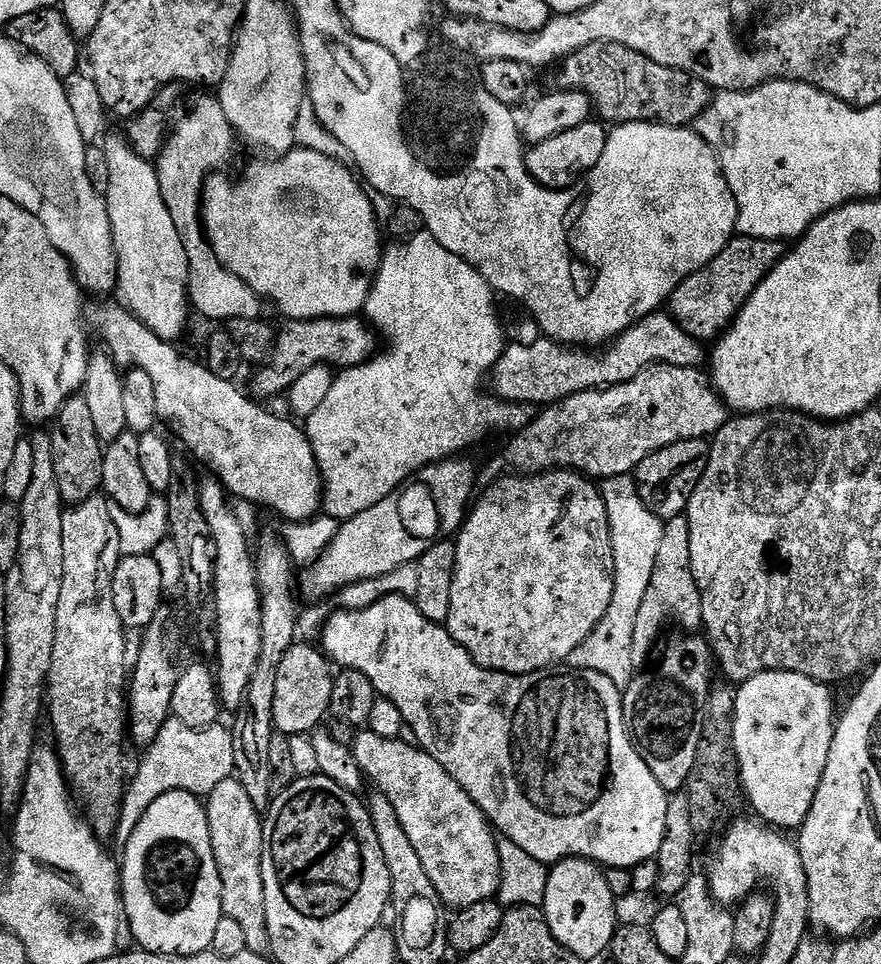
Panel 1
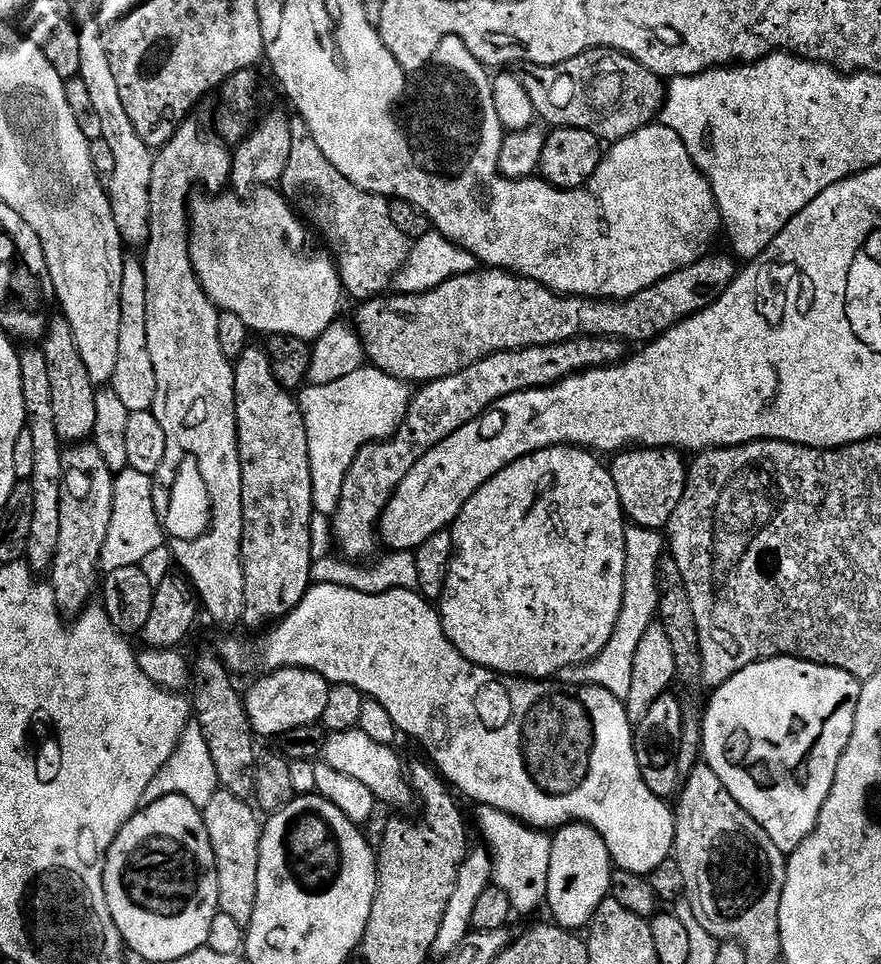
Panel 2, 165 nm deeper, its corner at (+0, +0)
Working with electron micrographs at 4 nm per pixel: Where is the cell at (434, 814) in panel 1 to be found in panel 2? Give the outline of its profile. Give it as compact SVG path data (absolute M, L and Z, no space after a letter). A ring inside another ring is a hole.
M354 727L345 732L328 732L325 735L322 763L334 770L342 770L342 774L350 774L350 778L358 778L366 790L376 795L381 805L404 804L408 799L413 799L414 793L406 764L404 768L396 750L387 744L374 742L374 738L362 734L359 727Z

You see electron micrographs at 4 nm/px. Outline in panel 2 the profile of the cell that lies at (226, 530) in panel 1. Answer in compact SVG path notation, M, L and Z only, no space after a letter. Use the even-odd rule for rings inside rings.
M189 118L184 121L176 130L172 141L155 153L152 161L152 173L150 174L150 222L148 223L148 242L143 245L142 263L145 270L146 280L146 334L148 335L150 359L154 366L154 373L157 379L157 394L154 397L152 413L158 418L158 426L166 430L166 458L162 466L158 466L152 485L154 486L154 506L156 513L164 526L165 537L170 541L173 561L178 565L179 571L191 580L196 587L198 599L205 613L209 612L218 623L224 628L232 628L239 625L244 619L246 610L246 582L244 581L244 559L240 557L242 550L242 538L244 537L244 515L242 514L242 466L238 454L238 438L236 437L236 391L234 390L234 378L236 370L233 361L228 360L222 354L222 346L218 343L218 311L212 300L202 290L194 268L190 262L190 246L188 245L188 206L190 197L193 195L195 184L201 184L201 189L212 194L220 194L229 187L232 178L232 152L229 145L223 139L211 136L196 118Z

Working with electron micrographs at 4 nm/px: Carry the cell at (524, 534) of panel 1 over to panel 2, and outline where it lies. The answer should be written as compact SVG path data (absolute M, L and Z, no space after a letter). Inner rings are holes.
M561 446L543 448L532 452L529 456L518 458L510 466L506 466L490 482L486 482L462 506L458 518L452 523L453 552L448 563L448 577L444 594L438 601L440 624L444 628L446 638L470 662L492 672L501 672L503 676L518 676L530 680L547 680L559 677L562 670L573 668L575 664L584 664L593 660L603 648L616 629L618 614L622 610L622 594L624 593L624 567L626 566L626 515L619 502L618 490L614 486L614 478L609 472L609 465L600 461L599 455L587 448Z

